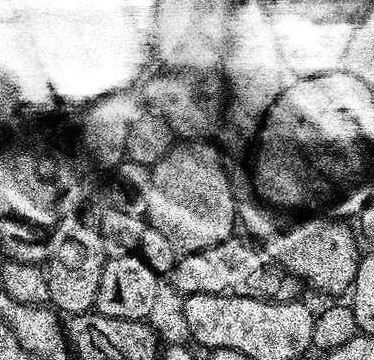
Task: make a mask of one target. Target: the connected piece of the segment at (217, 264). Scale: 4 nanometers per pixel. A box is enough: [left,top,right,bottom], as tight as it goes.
[170,236,304,302]

